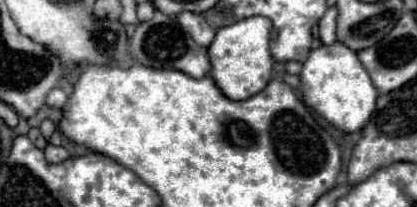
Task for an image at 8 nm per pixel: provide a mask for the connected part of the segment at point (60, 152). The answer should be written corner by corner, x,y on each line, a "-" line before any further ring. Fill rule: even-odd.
47,144
47,148
45,148
45,156
47,156
47,160
49,160
49,162
57,164
57,162
67,160
67,158
69,158
69,152
67,152
63,146
53,146
53,144

